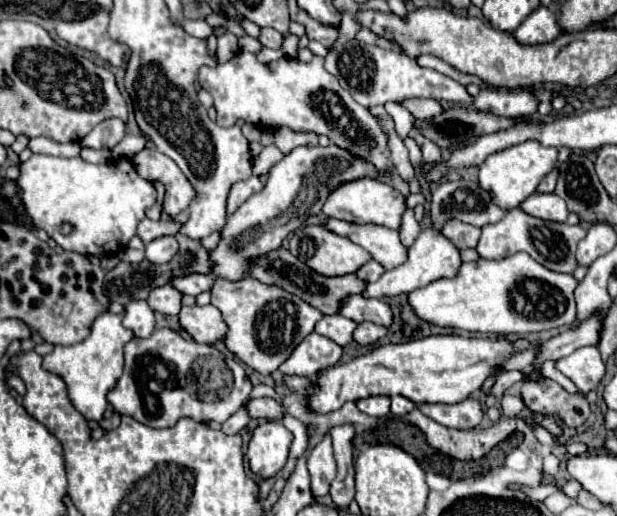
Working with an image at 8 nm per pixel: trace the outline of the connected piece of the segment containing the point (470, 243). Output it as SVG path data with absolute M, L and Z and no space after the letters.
M449 220L447 228L443 228L443 236L447 240L451 240L459 252L463 252L467 248L477 246L477 242L481 238L481 230L471 224L463 224L459 220Z

